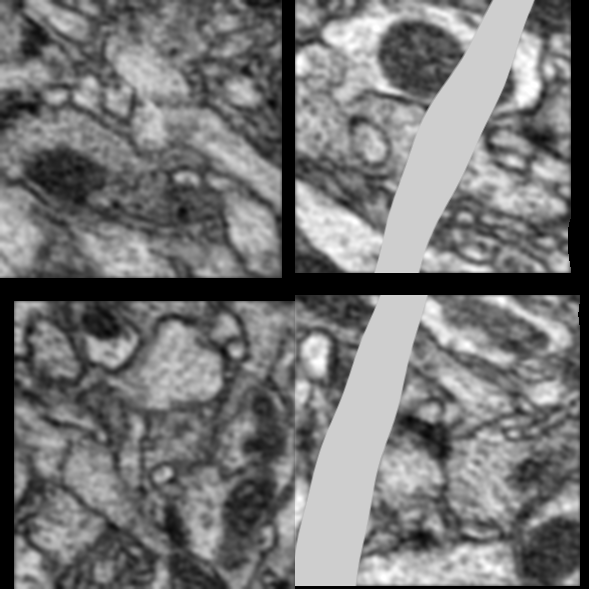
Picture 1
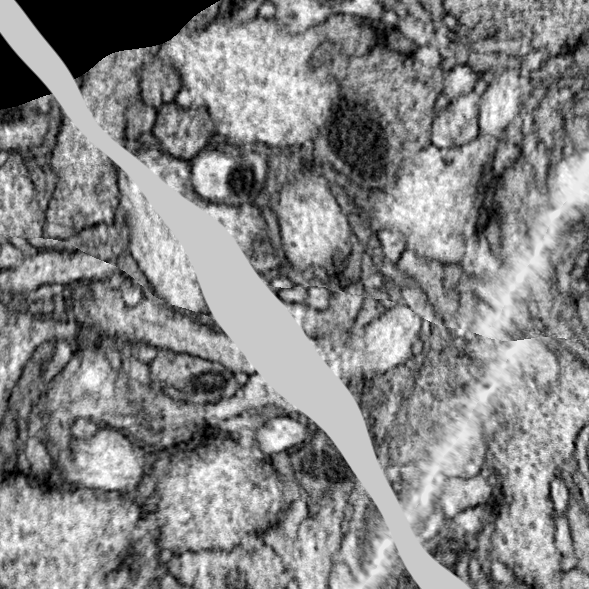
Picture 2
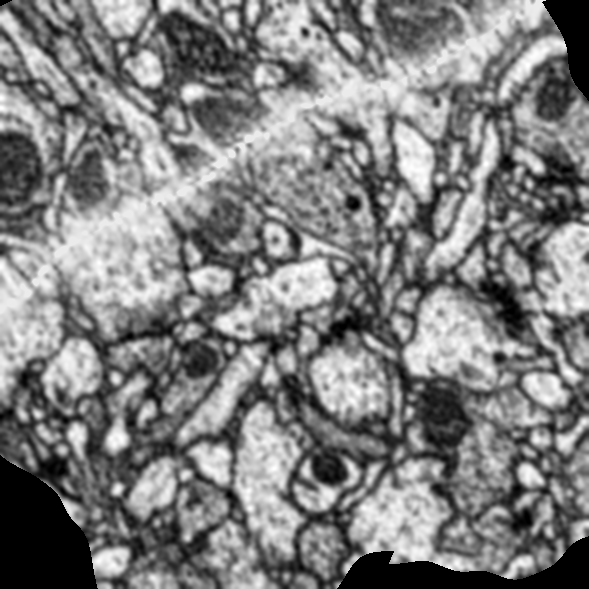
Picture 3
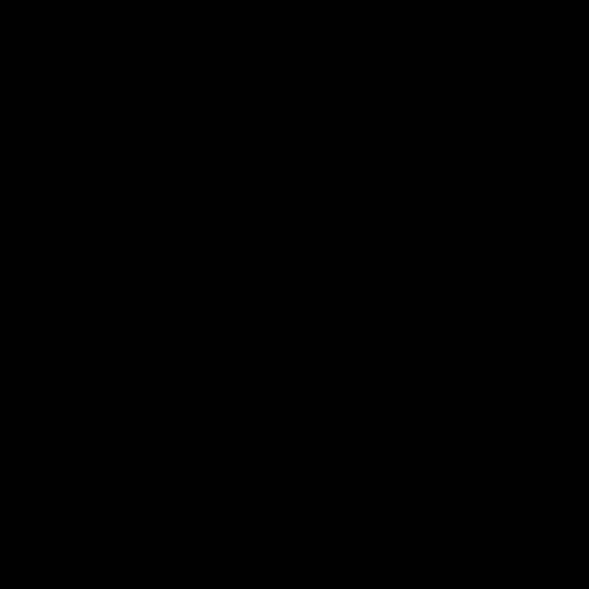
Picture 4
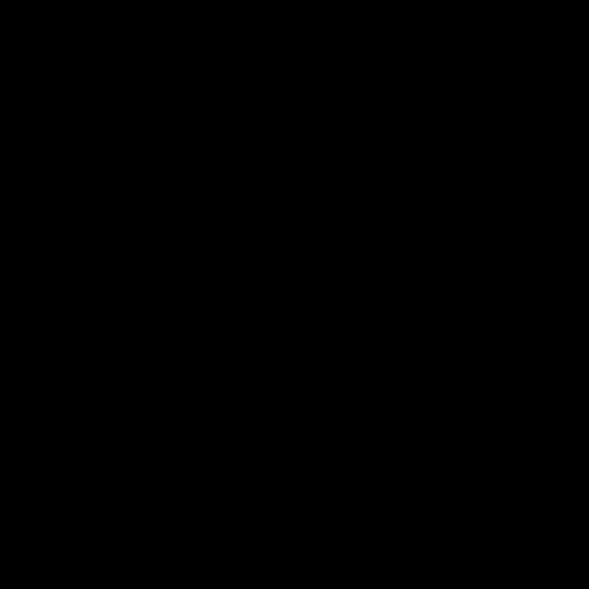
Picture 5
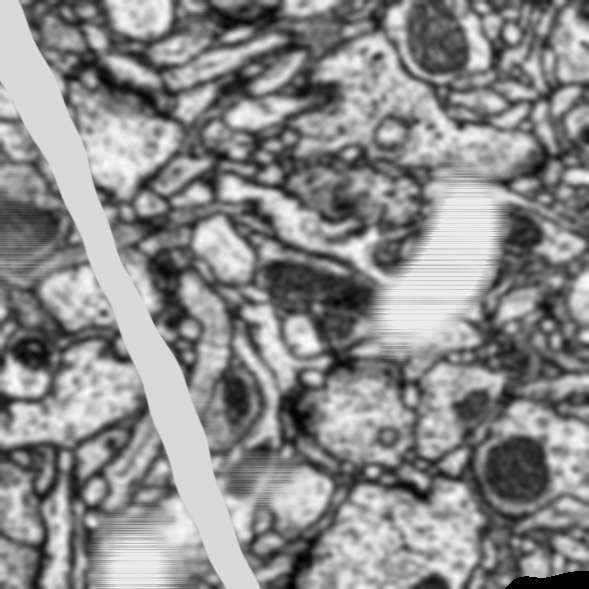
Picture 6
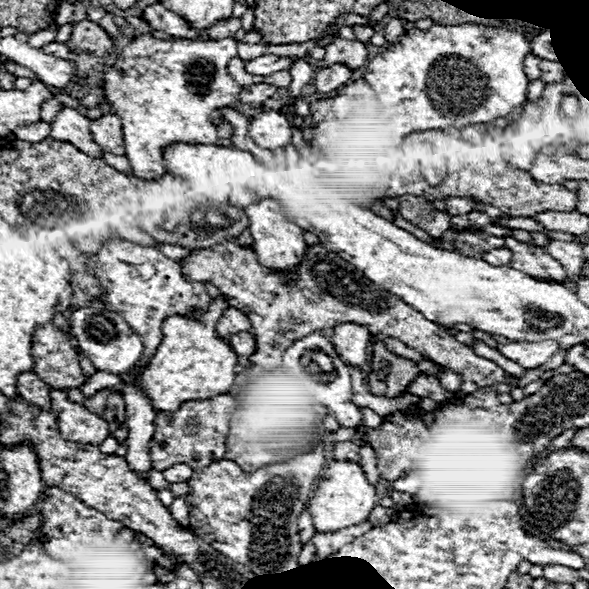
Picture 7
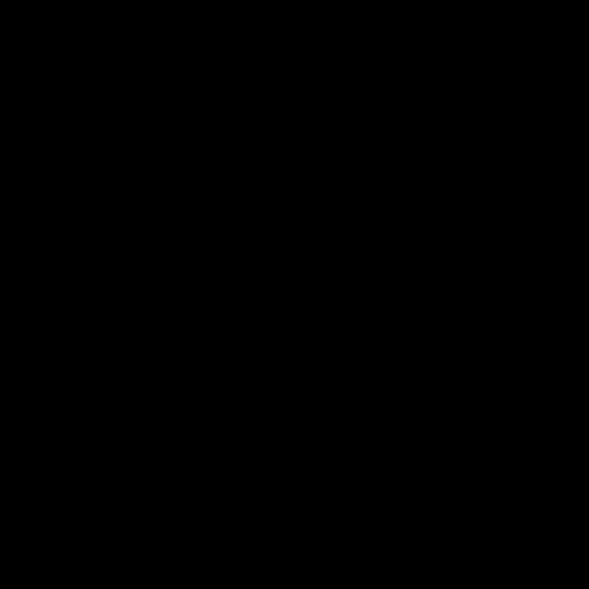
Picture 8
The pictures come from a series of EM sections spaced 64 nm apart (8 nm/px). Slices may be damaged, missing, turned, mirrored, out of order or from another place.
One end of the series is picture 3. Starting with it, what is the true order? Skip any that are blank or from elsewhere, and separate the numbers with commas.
3, 2, 6, 1, 7

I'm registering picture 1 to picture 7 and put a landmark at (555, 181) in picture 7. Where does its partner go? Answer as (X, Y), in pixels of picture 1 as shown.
(549, 186)

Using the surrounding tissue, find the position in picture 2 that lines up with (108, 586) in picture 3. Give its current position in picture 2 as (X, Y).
(13, 254)

